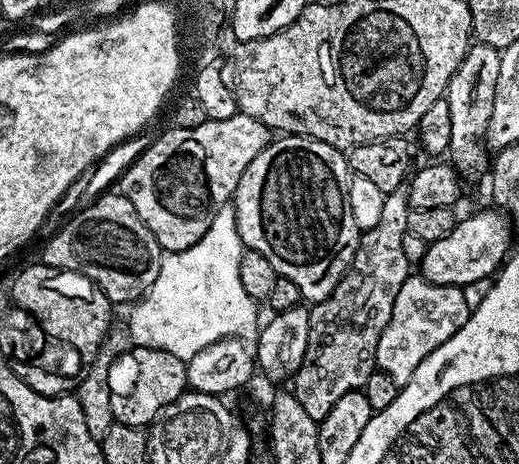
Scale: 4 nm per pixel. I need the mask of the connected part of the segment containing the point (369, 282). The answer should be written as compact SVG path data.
M400 188L384 194L383 199L385 208L381 208L381 220L377 220L373 228L360 233L357 252L337 288L333 288L325 300L310 307L309 344L305 347L305 360L301 360L301 368L293 379L293 393L318 423L329 416L333 404L337 404L345 392L362 390L369 376L376 373L377 340L381 340L381 332L385 332L385 324L389 324L389 316L393 316L393 300L397 300L397 292L401 292L401 284L405 284L409 276L409 264L405 260L405 232L412 208L407 203L407 191Z

